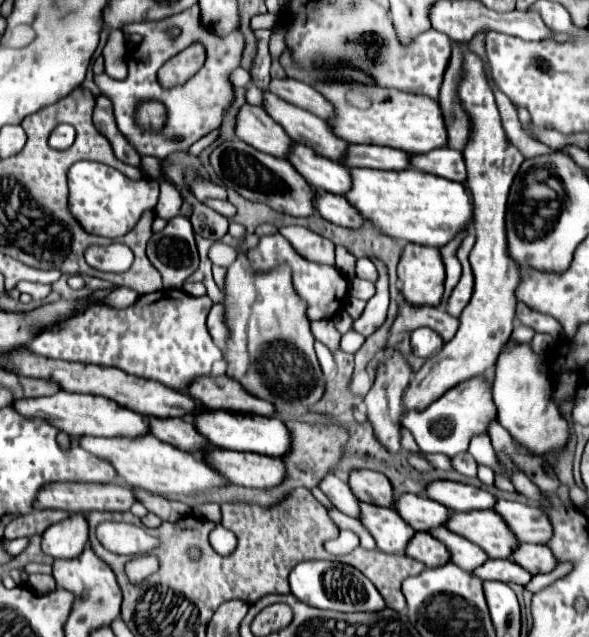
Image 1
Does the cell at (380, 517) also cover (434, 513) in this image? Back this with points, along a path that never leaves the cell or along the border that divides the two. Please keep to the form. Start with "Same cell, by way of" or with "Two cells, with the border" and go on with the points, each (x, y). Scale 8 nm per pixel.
Two cells, with the border (393, 508), (406, 524), (409, 524), (417, 531)

